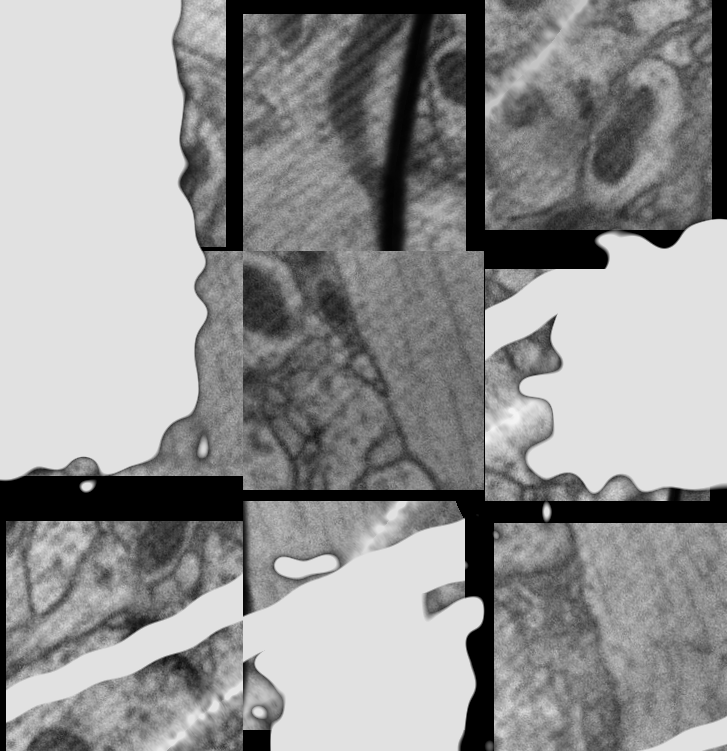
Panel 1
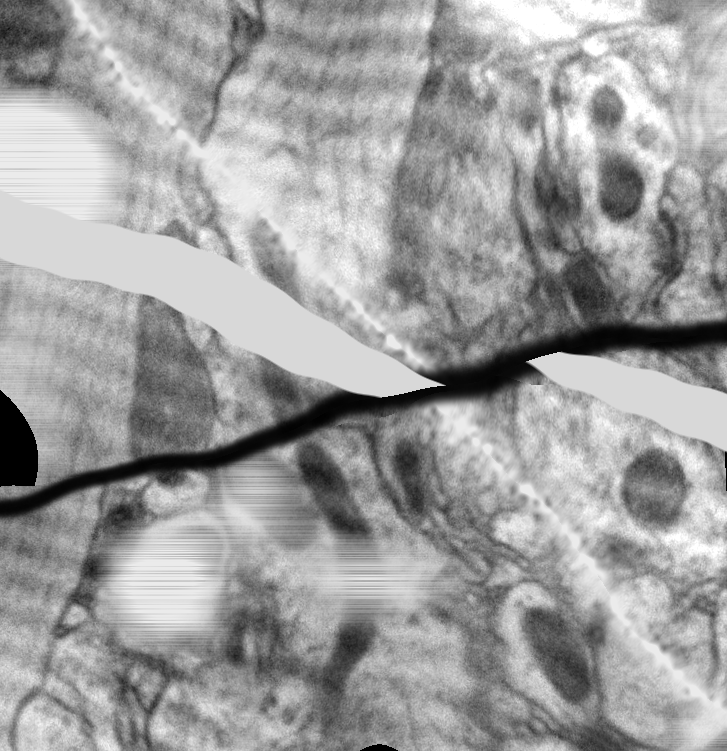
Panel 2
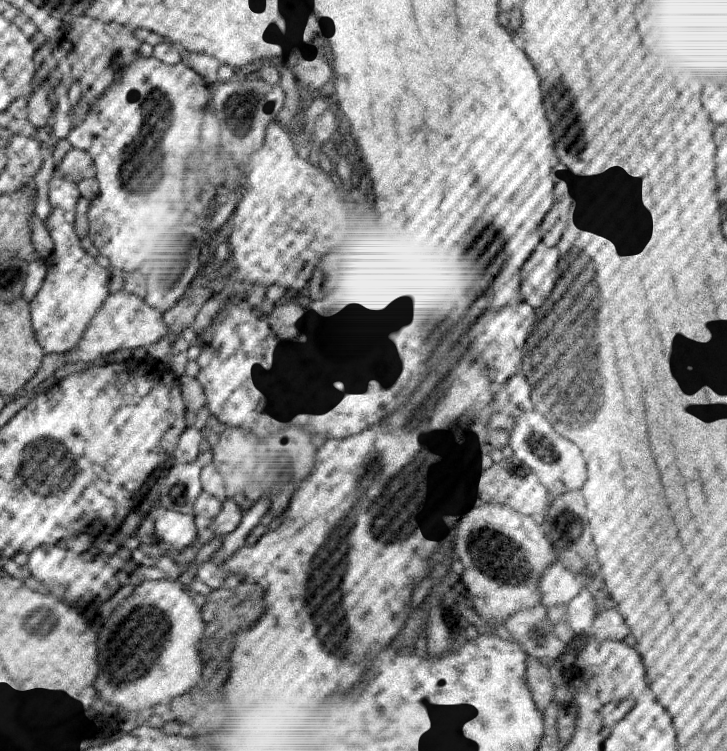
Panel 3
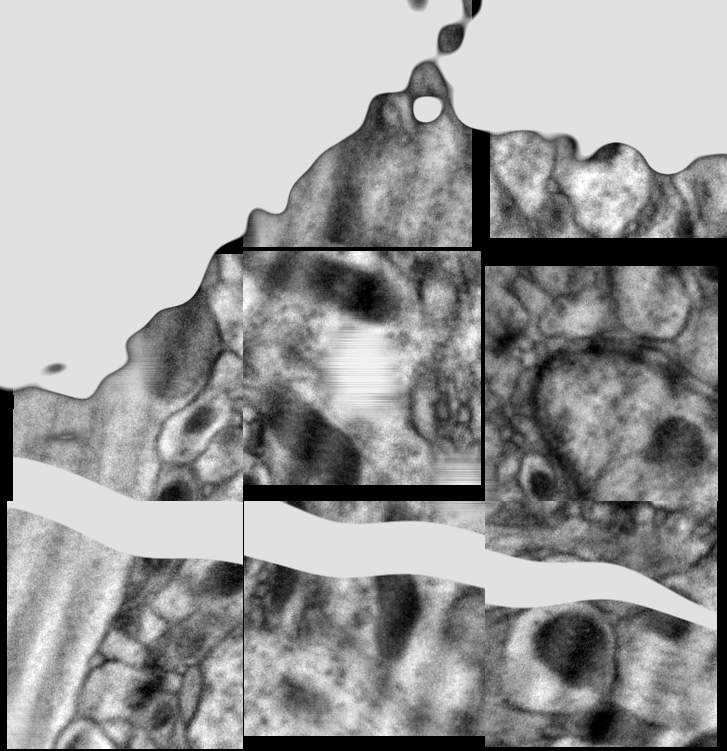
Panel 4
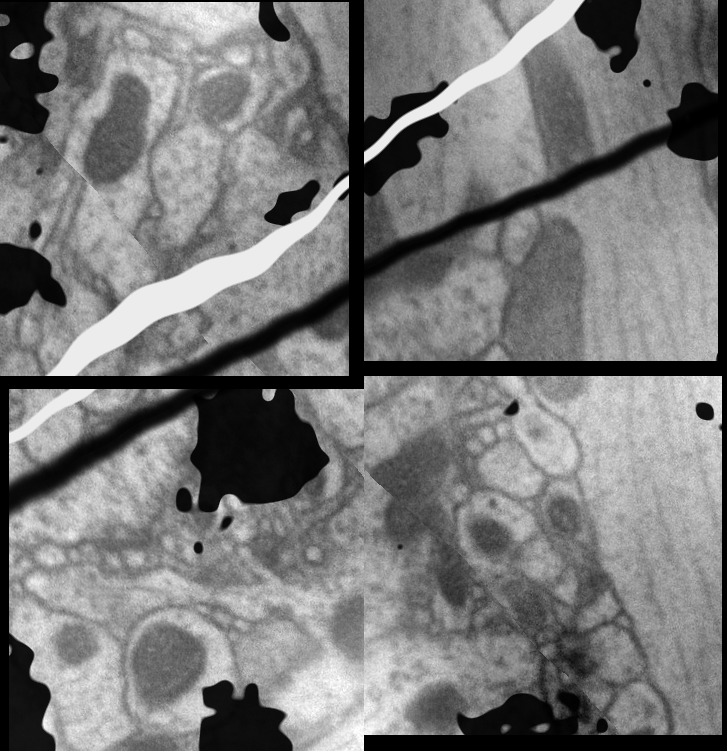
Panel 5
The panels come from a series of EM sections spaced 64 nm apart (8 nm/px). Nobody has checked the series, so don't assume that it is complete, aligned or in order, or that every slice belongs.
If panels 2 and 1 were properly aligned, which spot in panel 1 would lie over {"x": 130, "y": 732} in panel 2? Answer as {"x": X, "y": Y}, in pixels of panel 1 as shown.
{"x": 313, "y": 482}

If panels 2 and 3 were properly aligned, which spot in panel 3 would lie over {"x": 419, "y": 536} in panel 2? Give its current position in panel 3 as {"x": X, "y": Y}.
{"x": 268, "y": 539}

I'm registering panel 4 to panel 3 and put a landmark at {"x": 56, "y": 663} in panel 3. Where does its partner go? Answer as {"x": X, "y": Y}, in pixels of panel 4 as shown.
{"x": 658, "y": 663}

